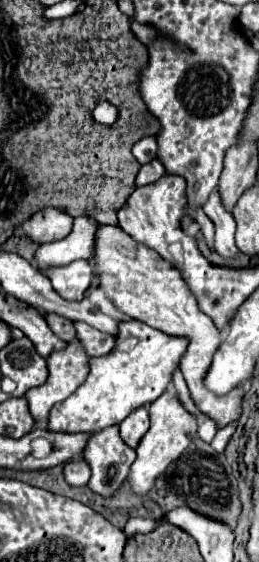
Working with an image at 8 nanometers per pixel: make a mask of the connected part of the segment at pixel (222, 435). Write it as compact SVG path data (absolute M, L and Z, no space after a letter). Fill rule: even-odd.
M236 423L226 425L224 429L220 429L220 431L216 433L216 437L214 437L214 441L212 441L210 445L212 445L218 453L224 453L224 449L226 449L226 445L228 445L228 441L230 441L230 437L232 437L234 429L236 429Z

